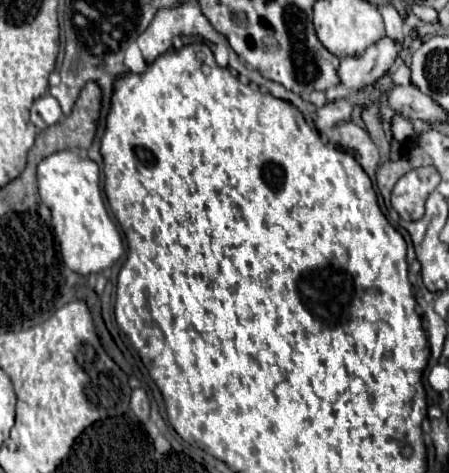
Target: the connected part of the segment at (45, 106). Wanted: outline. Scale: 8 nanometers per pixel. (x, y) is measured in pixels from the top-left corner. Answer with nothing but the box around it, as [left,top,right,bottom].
[31,95,61,131]

